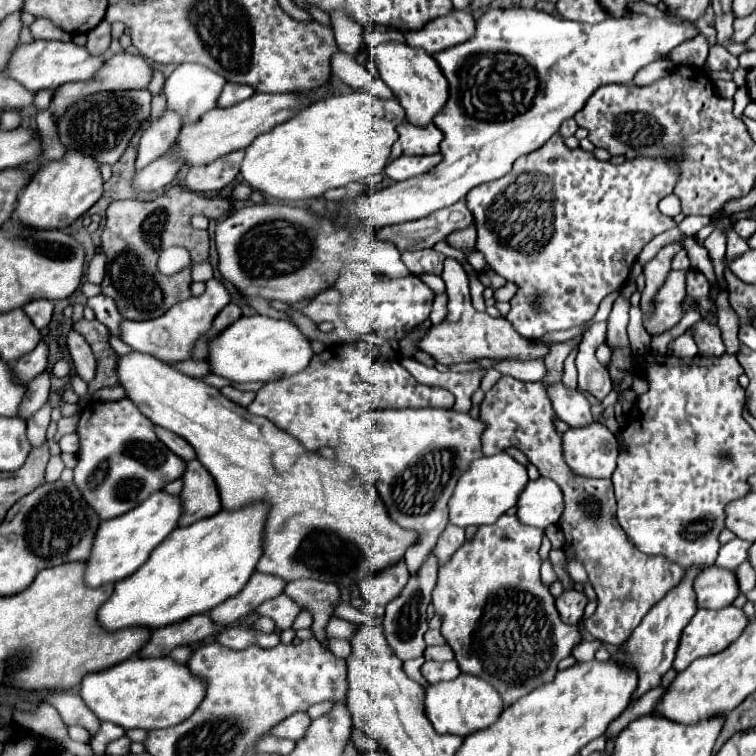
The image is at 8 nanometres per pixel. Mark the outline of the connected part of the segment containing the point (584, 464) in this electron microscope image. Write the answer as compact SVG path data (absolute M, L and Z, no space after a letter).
M599 422L585 430L569 428L563 434L563 460L577 476L611 478L617 454L615 436Z

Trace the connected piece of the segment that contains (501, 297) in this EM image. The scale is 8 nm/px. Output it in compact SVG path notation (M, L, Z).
M508 281L504 287L495 290L493 296L497 302L509 302L515 295L515 292L517 292L517 289L515 284Z

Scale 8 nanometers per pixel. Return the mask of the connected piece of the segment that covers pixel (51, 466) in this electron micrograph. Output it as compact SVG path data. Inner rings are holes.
M57 454L57 456L53 456L51 460L49 460L49 464L47 464L47 472L45 472L45 480L47 482L57 482L59 480L59 476L61 476L61 472L63 472L63 460L61 460L61 456Z

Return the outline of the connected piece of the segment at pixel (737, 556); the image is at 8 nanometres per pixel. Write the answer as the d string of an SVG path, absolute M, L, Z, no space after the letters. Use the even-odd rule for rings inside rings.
M733 538L731 542L727 542L719 548L719 556L717 556L715 564L719 568L737 570L737 566L741 566L743 562L749 560L749 548L751 548L751 542L745 542L741 538Z

